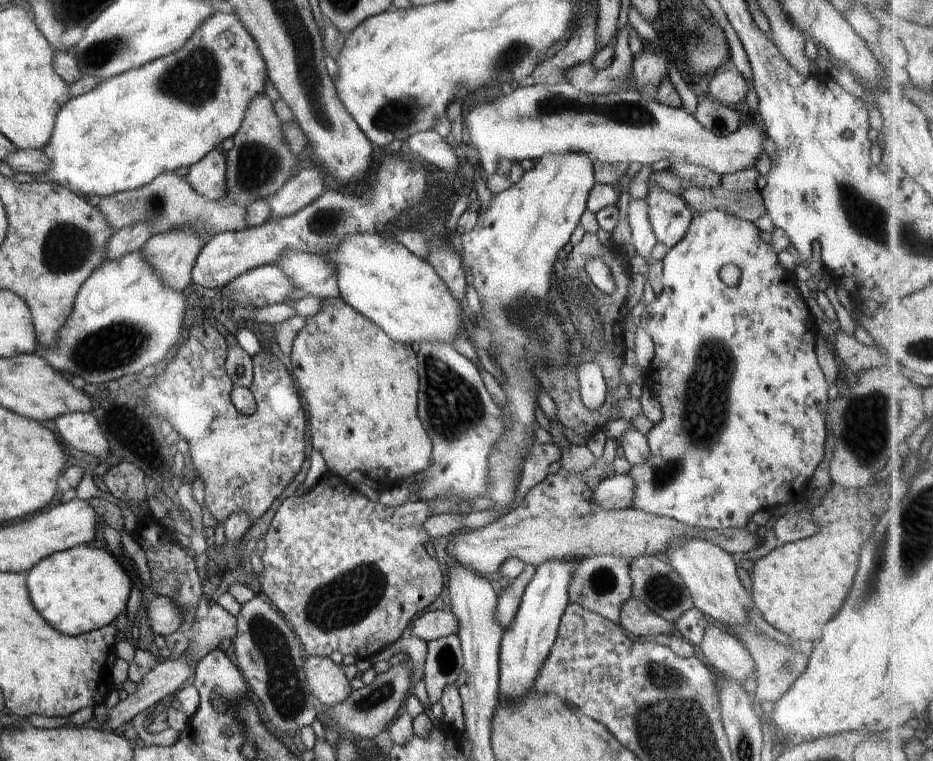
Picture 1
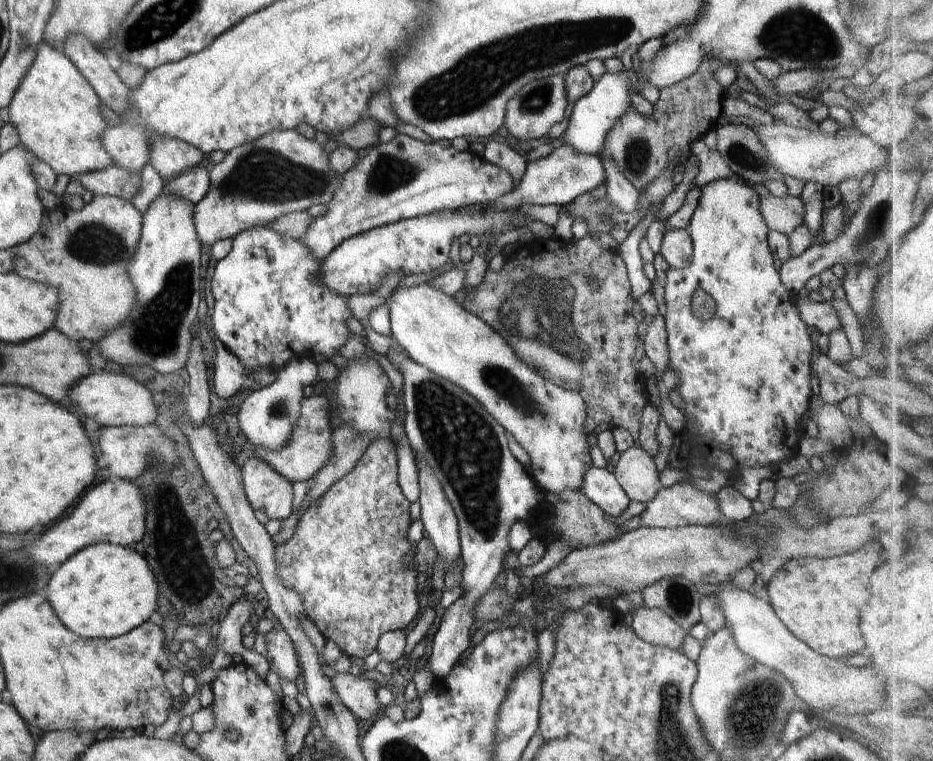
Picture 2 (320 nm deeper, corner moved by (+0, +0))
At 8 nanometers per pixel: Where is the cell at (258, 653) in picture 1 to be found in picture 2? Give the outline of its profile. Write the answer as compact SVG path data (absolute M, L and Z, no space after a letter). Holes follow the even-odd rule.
M275 625L268 634L264 634L264 638L267 648L262 656L269 665L273 665L269 669L273 668L282 681L296 682L302 666L288 632L281 625Z

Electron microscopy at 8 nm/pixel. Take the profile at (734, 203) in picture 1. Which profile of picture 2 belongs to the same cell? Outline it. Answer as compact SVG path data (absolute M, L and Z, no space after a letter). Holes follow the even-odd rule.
M768 194L768 196L759 197L759 202L760 214L770 231L788 236L796 228L805 224L805 208L801 198L793 198L789 195L776 198L773 194Z

